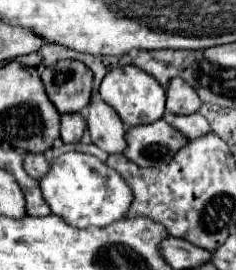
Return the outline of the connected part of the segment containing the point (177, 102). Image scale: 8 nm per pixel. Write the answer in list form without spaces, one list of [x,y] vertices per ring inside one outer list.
[[[178,77],[170,81],[170,89],[166,91],[166,97],[168,97],[166,113],[172,113],[172,115],[192,115],[202,105],[196,91],[184,79],[178,79]]]

